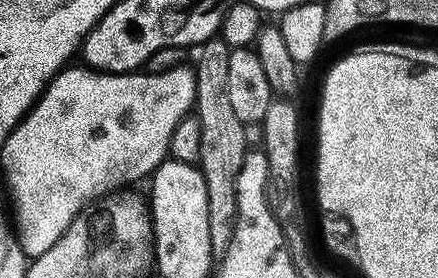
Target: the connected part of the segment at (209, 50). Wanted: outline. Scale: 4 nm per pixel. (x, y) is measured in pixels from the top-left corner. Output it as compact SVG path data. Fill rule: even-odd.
M221 37L206 40L197 52L198 61L194 64L194 76L196 77L196 99L194 114L200 121L200 153L198 167L205 181L205 189L208 194L208 235L212 242L213 253L220 257L227 251L234 232L236 197L235 183L239 176L240 167L243 165L248 144L244 137L244 123L237 117L233 110L232 101L228 94L228 66L230 62L231 48Z

